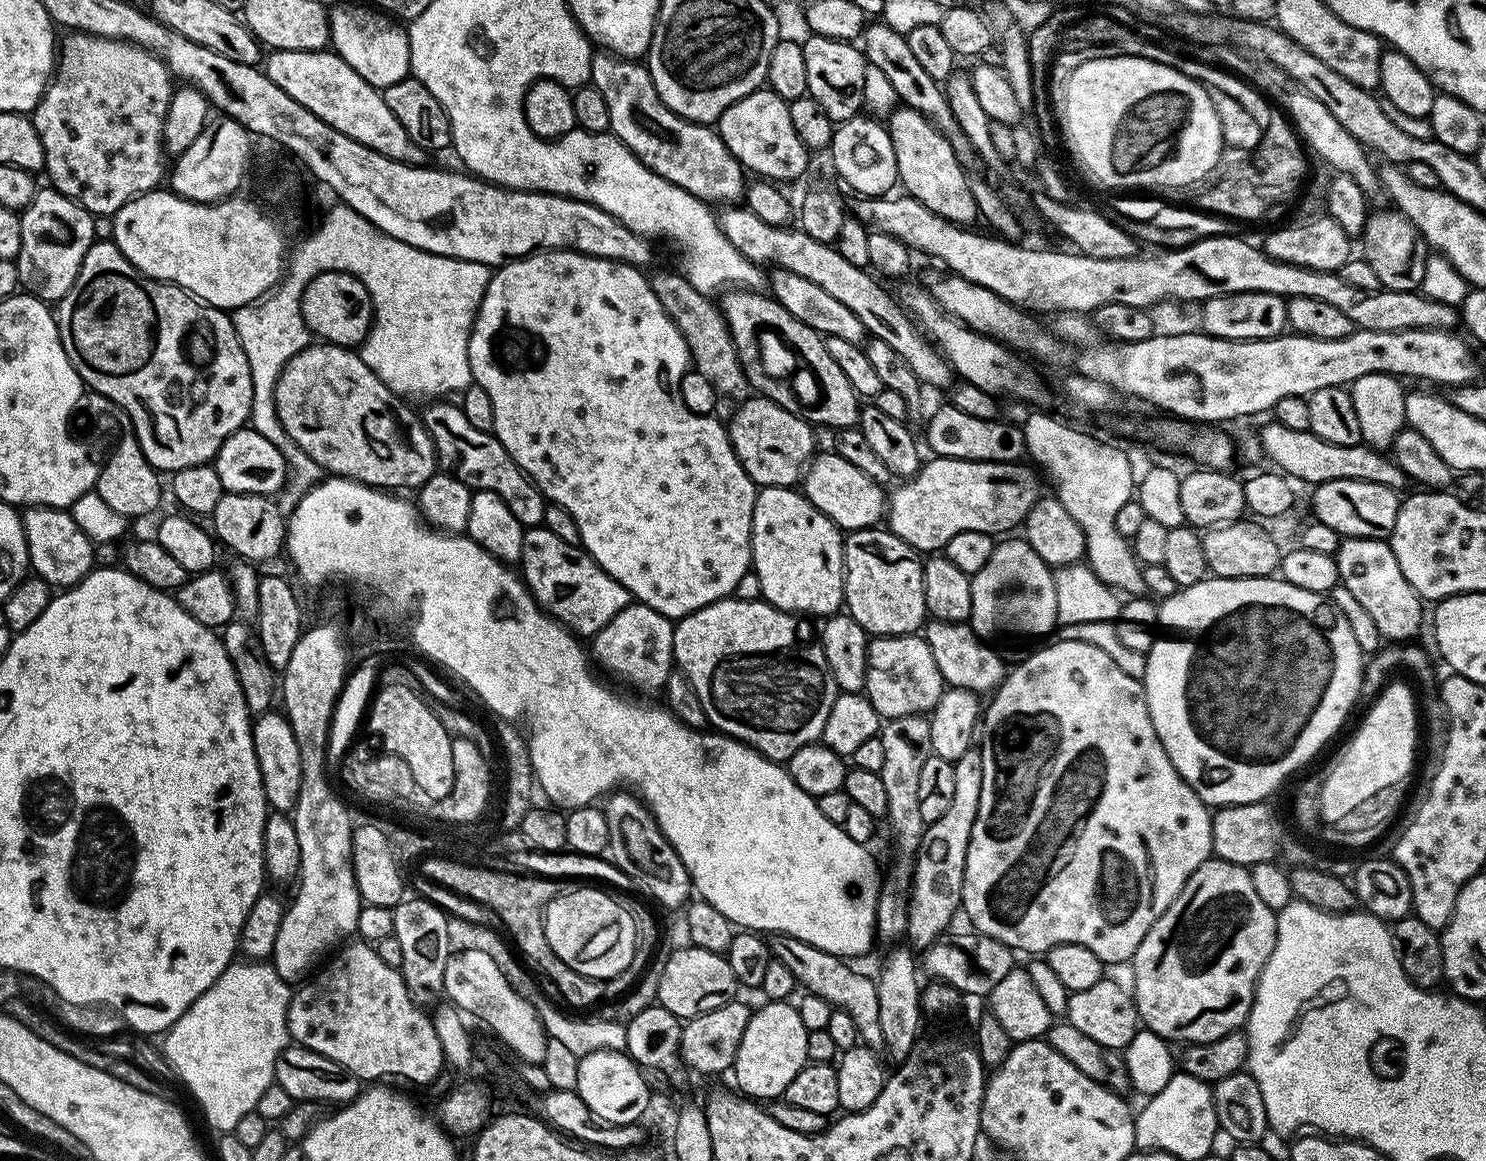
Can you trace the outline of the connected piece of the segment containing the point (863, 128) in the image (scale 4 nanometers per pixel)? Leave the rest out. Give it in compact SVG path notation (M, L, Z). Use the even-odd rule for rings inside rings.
M861 114L843 121L833 131L830 155L837 174L861 197L882 196L897 187L898 166L894 158L894 142L890 142L887 127L871 115Z

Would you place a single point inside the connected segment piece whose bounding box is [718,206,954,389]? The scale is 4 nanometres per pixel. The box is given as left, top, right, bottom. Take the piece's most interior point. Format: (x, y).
(788, 248)

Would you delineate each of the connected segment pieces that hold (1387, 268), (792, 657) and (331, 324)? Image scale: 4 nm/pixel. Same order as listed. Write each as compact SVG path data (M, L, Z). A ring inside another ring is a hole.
M1390 208L1371 211L1361 232L1360 242L1362 258L1373 267L1381 288L1414 292L1423 287L1430 250L1421 233L1400 212Z
M725 598L702 610L683 616L680 620L675 621L672 629L672 658L675 667L683 672L685 678L690 682L690 686L694 686L694 694L698 694L698 702L702 702L702 710L706 710L709 725L715 731L724 733L725 736L732 736L735 740L750 745L768 760L777 762L786 762L799 748L807 744L815 744L823 737L826 718L830 718L830 706L834 706L838 695L836 683L828 669L826 654L822 654L819 635L813 629L811 632L806 625L799 624L796 620L799 619L793 613L783 612L763 598L759 600Z
M327 272L318 274L306 294L302 294L302 318L313 337L329 344L340 344L355 349L369 339L372 331L372 296L350 272Z

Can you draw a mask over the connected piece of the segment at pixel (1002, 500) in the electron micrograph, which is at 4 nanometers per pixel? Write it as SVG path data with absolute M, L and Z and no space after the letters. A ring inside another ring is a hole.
M936 456L932 461L921 463L919 472L907 477L903 482L897 483L897 486L886 500L886 527L888 531L893 532L902 542L906 542L910 547L916 549L921 554L936 554L954 538L954 534L966 534L966 530L978 530L979 532L990 532L993 534L1008 534L1011 528L1019 529L1023 525L1024 519L1028 516L1028 511L1036 505L1037 500L1041 499L1040 480L1024 465L1024 462L997 462L994 460L955 460L953 456Z

